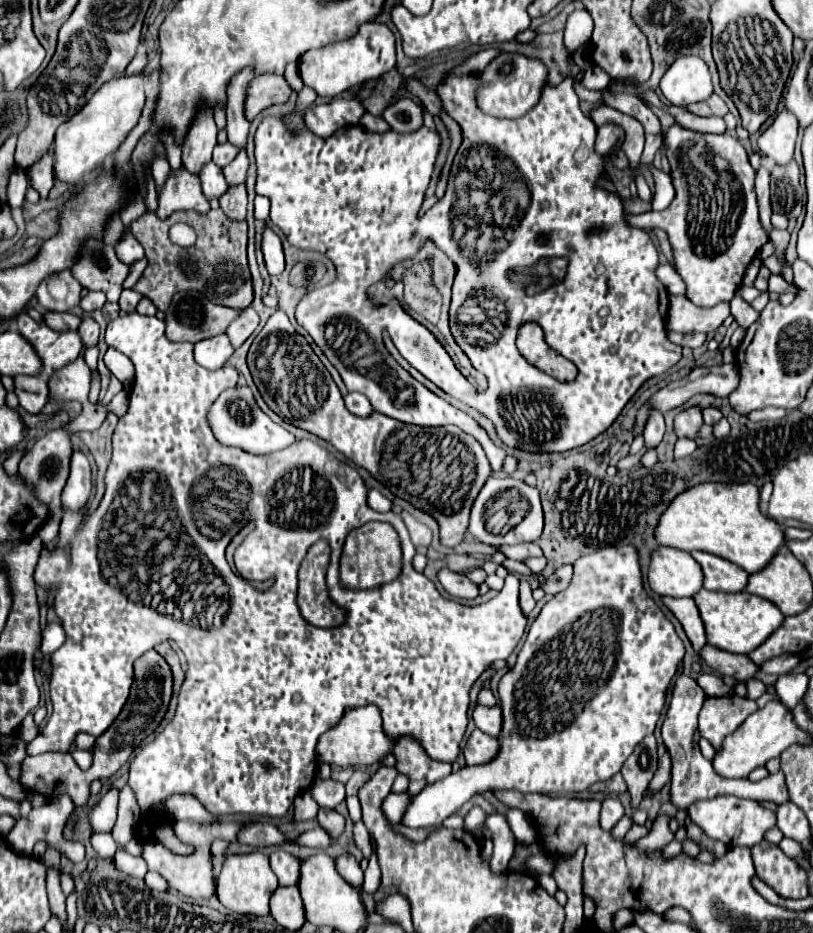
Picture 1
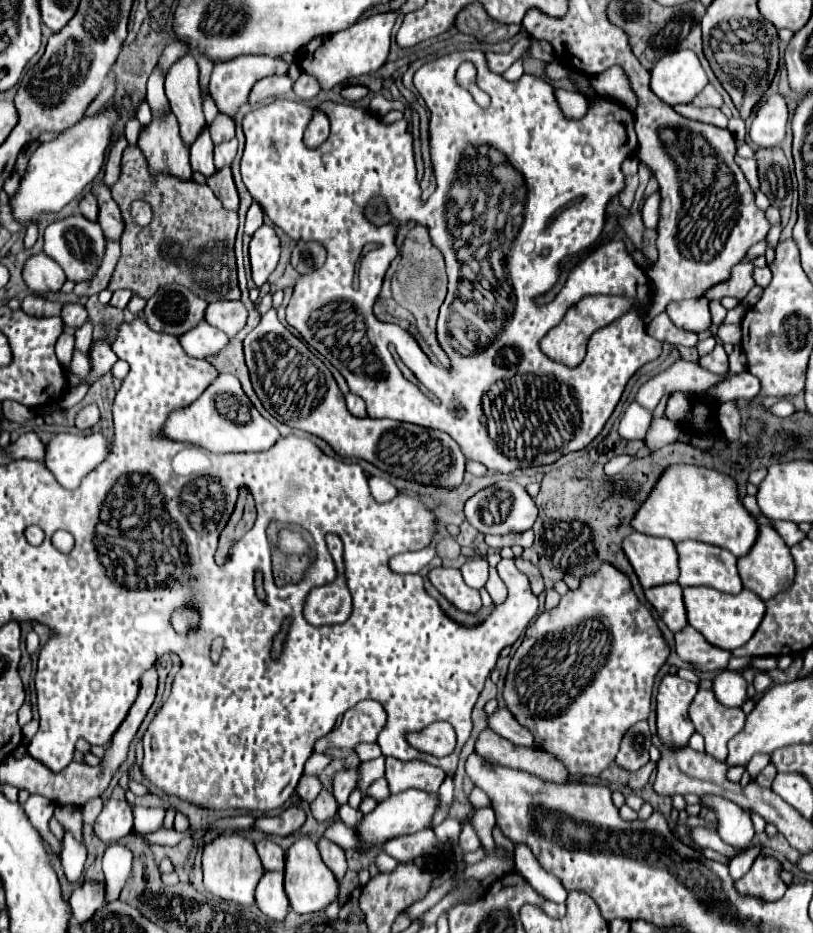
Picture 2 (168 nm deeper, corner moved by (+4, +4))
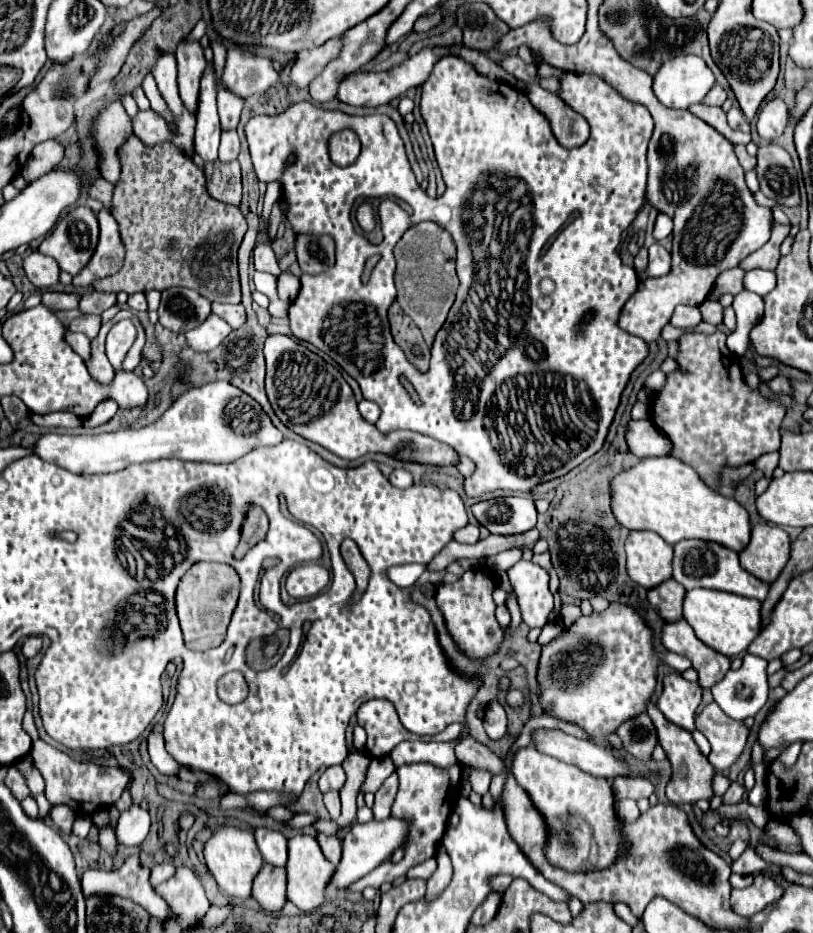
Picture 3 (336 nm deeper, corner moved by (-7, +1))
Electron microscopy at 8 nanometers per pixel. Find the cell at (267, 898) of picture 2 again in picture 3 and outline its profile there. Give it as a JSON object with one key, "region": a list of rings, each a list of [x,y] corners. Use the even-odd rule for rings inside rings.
{"region":[[[264,864],[260,868],[260,874],[256,876],[254,886],[252,886],[252,896],[264,910],[278,912],[286,902],[286,872],[284,872],[284,868]]]}

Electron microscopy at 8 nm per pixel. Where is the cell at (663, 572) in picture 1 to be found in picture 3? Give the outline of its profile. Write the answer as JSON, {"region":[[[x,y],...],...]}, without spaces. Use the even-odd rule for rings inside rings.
{"region":[[[638,530],[626,538],[628,574],[644,588],[654,588],[672,578],[672,554],[672,546],[656,532]]]}

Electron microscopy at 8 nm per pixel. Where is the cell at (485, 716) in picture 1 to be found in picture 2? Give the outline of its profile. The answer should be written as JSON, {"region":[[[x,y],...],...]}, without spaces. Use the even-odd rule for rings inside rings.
{"region":[[[497,709],[495,713],[487,715],[487,725],[489,725],[489,729],[493,729],[497,735],[505,737],[513,745],[535,747],[533,735],[525,727],[521,727],[507,709]]]}

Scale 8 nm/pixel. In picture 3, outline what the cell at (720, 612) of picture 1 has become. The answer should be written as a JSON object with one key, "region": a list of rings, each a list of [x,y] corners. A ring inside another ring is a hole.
{"region":[[[696,588],[696,590],[688,590],[684,596],[684,604],[682,604],[682,614],[684,620],[694,628],[694,634],[712,650],[734,658],[740,652],[744,652],[750,642],[760,634],[760,602],[752,600],[752,598],[744,598],[738,594],[730,594],[730,592],[718,592],[718,590],[704,590],[704,588]]]}

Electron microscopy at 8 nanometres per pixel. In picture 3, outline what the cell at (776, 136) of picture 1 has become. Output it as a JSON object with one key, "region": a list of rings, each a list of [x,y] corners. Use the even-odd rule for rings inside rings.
{"region":[[[774,98],[760,108],[756,128],[758,128],[758,134],[762,140],[766,140],[766,142],[778,140],[782,136],[786,124],[788,124],[788,106],[784,104],[784,100]]]}

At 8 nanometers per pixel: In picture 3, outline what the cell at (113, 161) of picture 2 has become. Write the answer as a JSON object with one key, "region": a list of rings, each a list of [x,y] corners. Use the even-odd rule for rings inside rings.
{"region":[[[114,100],[110,106],[102,108],[92,120],[92,140],[94,150],[98,154],[98,168],[104,180],[116,184],[120,178],[120,162],[118,162],[118,146],[132,134],[132,122],[126,114],[120,100]]]}

